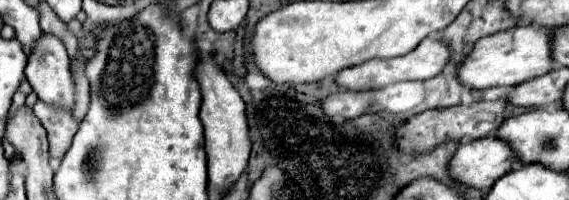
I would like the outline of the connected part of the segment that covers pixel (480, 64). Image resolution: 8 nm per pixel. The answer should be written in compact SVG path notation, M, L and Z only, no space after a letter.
M529 24L529 26L513 26L505 32L481 38L475 42L469 56L461 62L455 76L463 86L471 90L485 90L493 86L517 86L525 80L537 78L545 72L551 72L553 68L551 36L553 30Z

